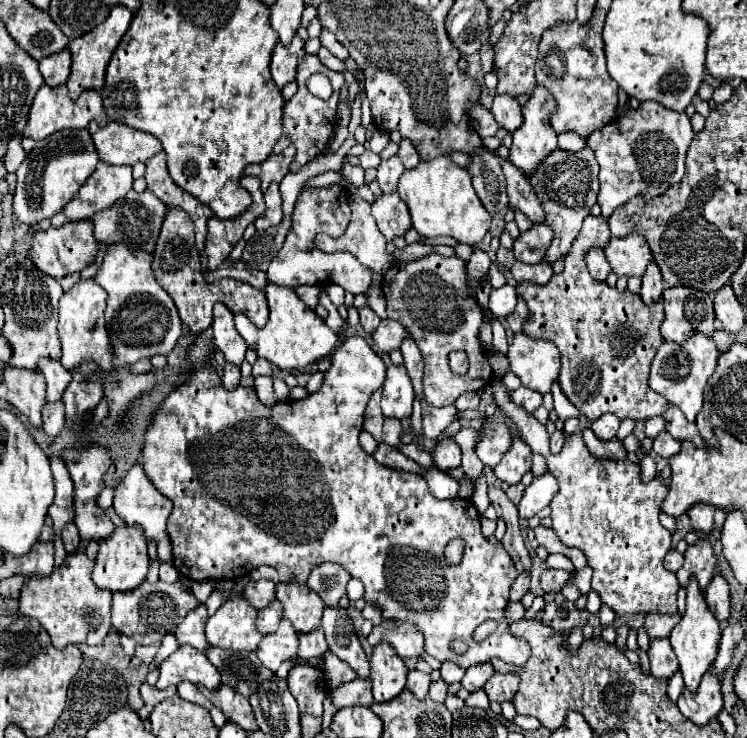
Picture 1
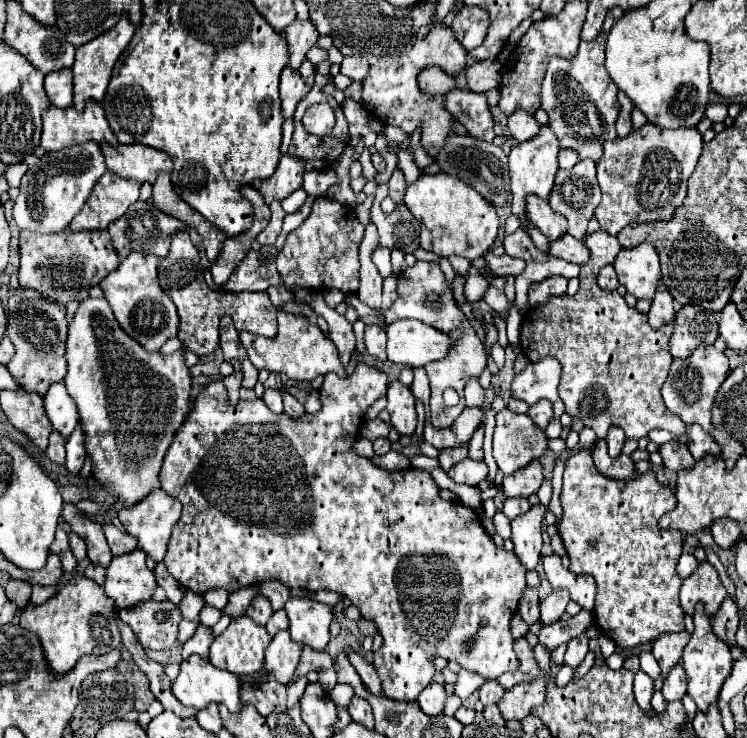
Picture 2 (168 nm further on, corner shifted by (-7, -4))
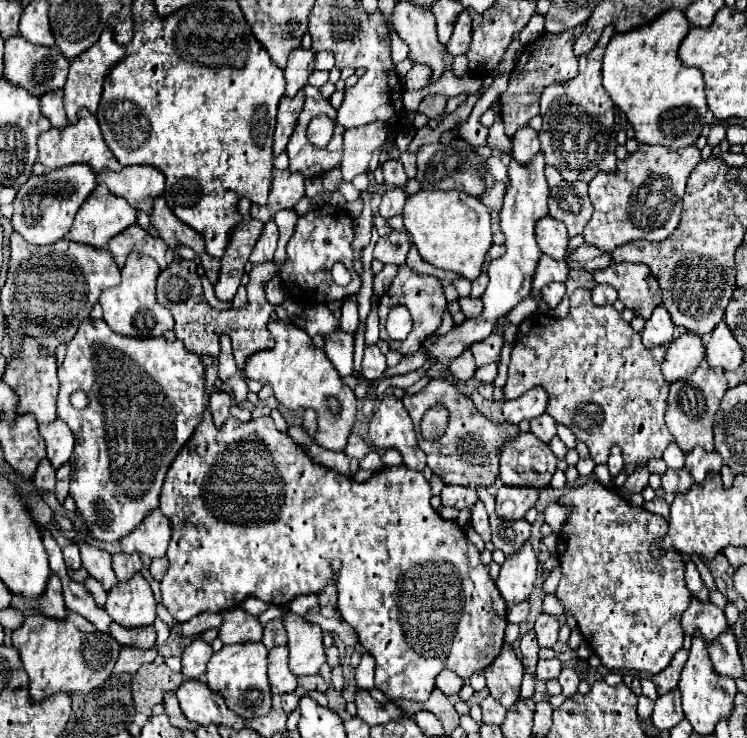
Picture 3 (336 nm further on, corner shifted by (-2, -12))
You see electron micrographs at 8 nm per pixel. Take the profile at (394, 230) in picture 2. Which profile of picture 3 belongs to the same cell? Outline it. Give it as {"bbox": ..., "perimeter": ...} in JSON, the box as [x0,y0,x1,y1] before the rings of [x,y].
{"bbox":[374,232,410,266],"perimeter":[[[392,232],[386,238],[380,238],[374,246],[374,258],[382,264],[396,264],[402,266],[406,262],[406,254],[410,248],[410,234],[408,232]]]}

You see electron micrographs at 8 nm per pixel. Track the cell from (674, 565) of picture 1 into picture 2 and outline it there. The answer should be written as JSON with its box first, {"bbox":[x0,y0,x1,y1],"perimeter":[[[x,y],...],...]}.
{"bbox":[677,552,699,578],"perimeter":[[[683,552],[681,558],[679,558],[679,562],[677,562],[677,572],[679,572],[679,576],[681,576],[681,578],[687,578],[687,576],[697,568],[697,564],[699,564],[699,562],[695,560],[693,554]]]}

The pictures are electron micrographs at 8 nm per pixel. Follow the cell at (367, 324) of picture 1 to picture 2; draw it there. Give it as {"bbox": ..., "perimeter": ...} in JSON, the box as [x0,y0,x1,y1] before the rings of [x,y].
{"bbox":[365,324,387,360],"perimeter":[[[369,324],[365,328],[365,346],[367,346],[371,356],[375,356],[379,360],[387,360],[387,356],[385,356],[385,340],[387,340],[387,336],[385,336],[385,330],[381,326]]]}

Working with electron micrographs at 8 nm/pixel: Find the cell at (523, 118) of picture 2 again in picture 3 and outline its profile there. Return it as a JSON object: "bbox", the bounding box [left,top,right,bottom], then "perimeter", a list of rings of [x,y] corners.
{"bbox":[512,126,540,164],"perimeter":[[[530,126],[522,128],[522,132],[518,132],[518,136],[514,136],[512,144],[514,144],[514,160],[520,164],[528,164],[540,152],[538,134]]]}

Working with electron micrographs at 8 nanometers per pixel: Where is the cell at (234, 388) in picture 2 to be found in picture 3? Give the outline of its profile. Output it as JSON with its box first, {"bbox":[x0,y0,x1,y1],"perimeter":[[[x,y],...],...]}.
{"bbox":[210,392,230,428],"perimeter":[[[212,392],[210,394],[210,412],[212,412],[212,418],[214,418],[214,424],[220,428],[226,418],[230,416],[228,410],[230,410],[230,396],[226,392]]]}

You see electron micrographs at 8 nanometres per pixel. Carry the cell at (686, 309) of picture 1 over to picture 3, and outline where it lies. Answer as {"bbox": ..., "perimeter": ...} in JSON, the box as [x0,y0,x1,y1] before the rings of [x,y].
{"bbox":[662,332,704,384],"perimeter":[[[684,332],[666,350],[666,360],[662,364],[664,380],[668,384],[688,380],[702,360],[704,360],[704,346],[700,342],[700,336],[690,336],[690,332]]]}

